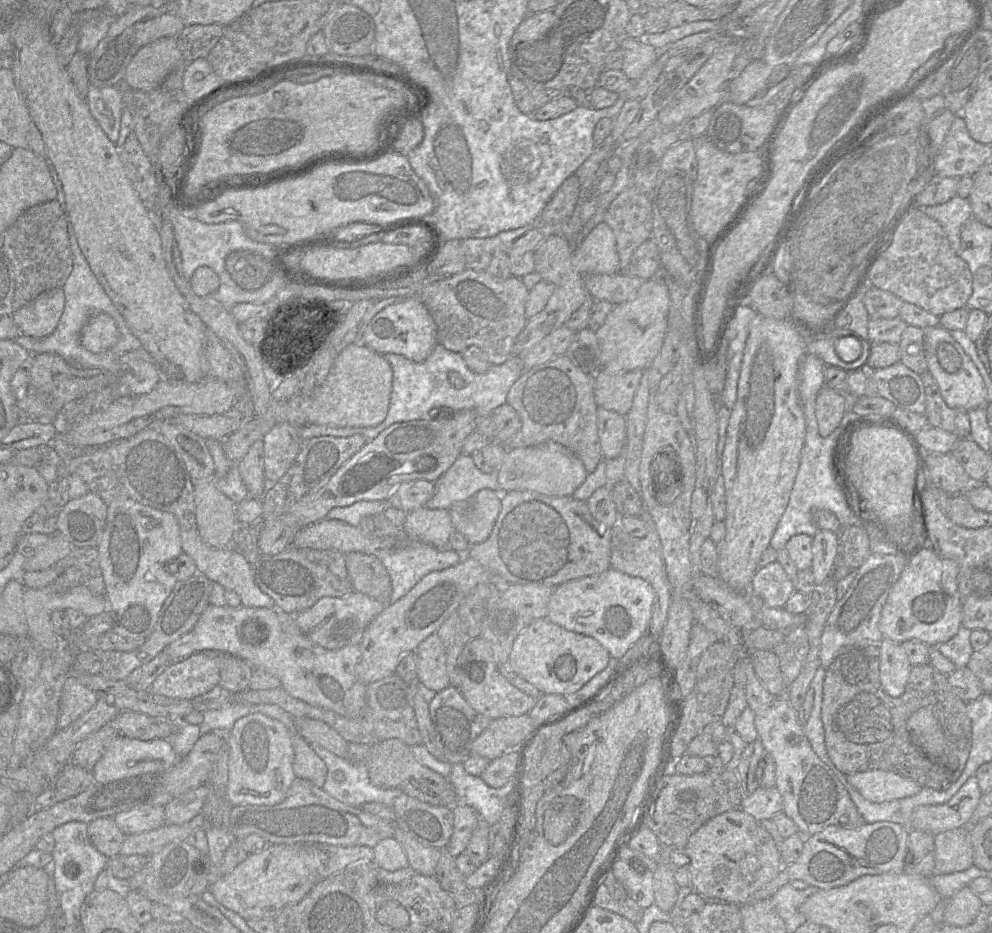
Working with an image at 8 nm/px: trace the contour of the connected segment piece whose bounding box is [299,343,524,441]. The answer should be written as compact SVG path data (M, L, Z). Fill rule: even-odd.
M437 343L430 355L420 363L394 353L383 354L393 370L392 391L386 418L373 427L336 427L331 425L306 425L300 429L303 441L320 436L348 437L361 434L367 440L376 438L384 429L397 422L430 418L430 411L449 407L454 411L474 410L479 417L489 416L498 406L507 403L507 395L524 369L522 357L511 356L502 364L492 364L485 373L475 373L466 364L461 353L446 349ZM448 372L458 372L464 380L462 388L455 388L448 380Z

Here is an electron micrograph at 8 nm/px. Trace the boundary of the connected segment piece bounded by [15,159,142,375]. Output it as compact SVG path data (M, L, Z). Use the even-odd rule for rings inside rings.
M46 159L46 162L50 175L57 189L56 200L59 202L60 207L64 213L65 220L67 222L70 247L73 256L73 268L65 285L63 286L63 291L65 294L65 306L55 330L51 334L42 338L19 335L15 338L16 342L23 346L31 355L53 353L63 357L69 363L82 368L103 368L111 372L112 374L120 374L122 371L122 366L120 366L118 358L124 353L137 350L142 346L142 344L140 340L132 333L125 319L123 318L117 307L114 305L95 274L92 272L83 252L80 249L74 232L74 228L68 216L65 195L56 169L49 159ZM97 313L106 313L110 315L115 320L119 331L119 339L117 343L110 349L102 353L90 352L82 345L80 340L81 330L83 326L94 314Z

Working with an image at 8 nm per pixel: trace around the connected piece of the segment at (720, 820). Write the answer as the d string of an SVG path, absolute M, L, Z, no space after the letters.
M740 808L709 819L689 837L684 848L690 859L689 872L692 889L706 900L717 900L735 905L750 901L754 893L773 880L784 865L770 833L761 822Z

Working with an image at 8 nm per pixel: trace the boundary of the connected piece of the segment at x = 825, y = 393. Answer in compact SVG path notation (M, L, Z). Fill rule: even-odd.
M824 385L817 394L815 415L818 431L828 437L838 428L846 412L846 401L835 389Z

